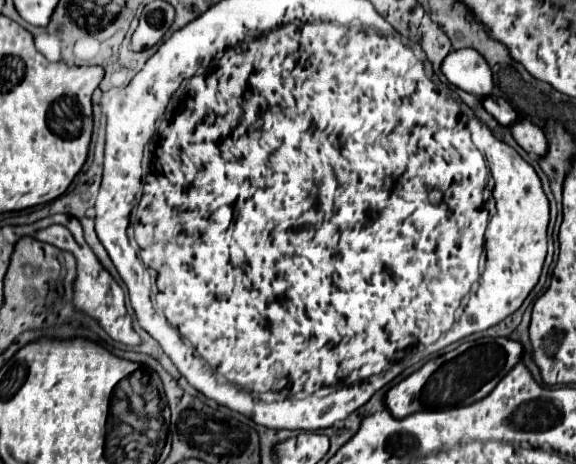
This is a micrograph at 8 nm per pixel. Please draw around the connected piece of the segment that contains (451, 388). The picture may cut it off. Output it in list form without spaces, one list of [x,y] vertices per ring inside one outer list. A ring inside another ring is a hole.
[[[481,337],[475,341],[463,341],[459,347],[443,353],[439,359],[427,361],[421,369],[391,387],[385,399],[387,409],[393,417],[403,419],[417,411],[441,411],[471,405],[489,395],[501,377],[505,377],[519,363],[521,355],[523,345],[509,337]]]

